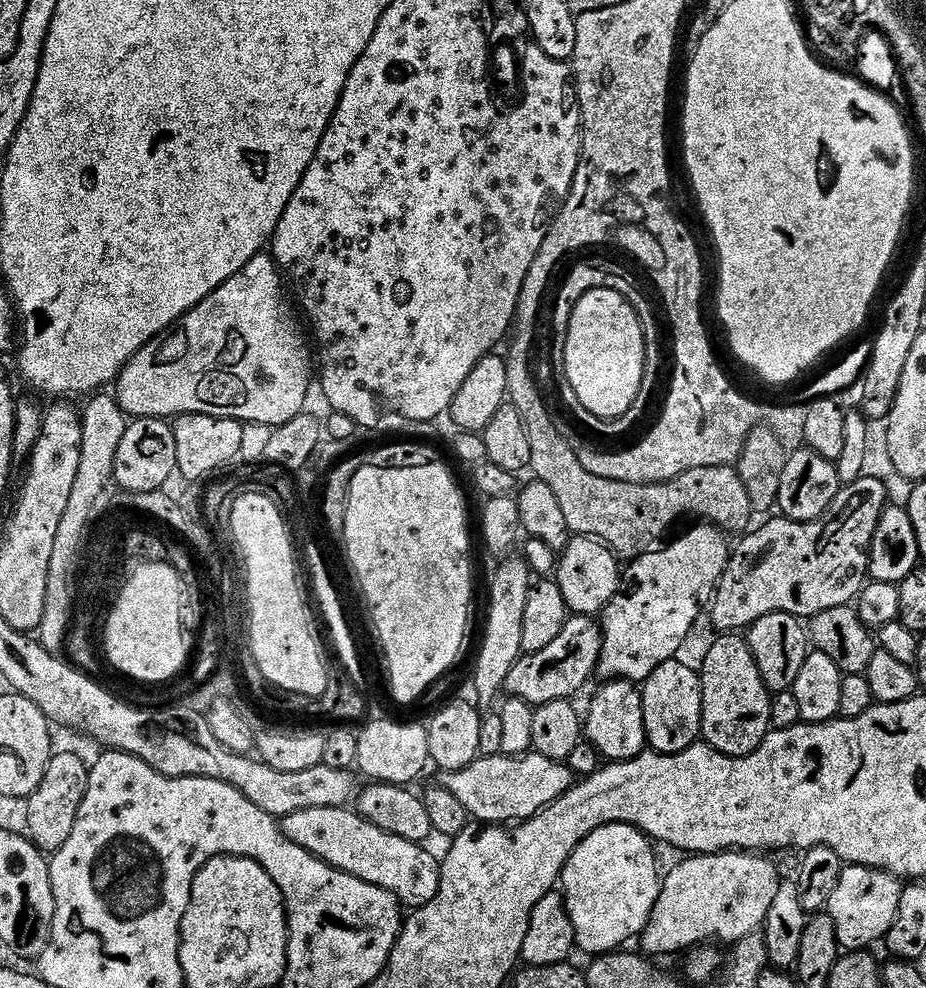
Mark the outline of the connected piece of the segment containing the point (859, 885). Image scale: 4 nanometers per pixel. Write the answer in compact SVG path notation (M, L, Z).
M861 864L847 865L826 909L827 915L834 918L841 949L868 948L876 943L879 945L895 924L901 891L901 877L891 872L881 868L867 868Z

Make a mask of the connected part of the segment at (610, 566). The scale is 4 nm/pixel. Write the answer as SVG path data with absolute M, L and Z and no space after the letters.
M573 535L567 547L559 553L554 579L562 590L562 598L566 598L569 613L595 617L603 613L604 607L619 594L622 564L604 541L596 540L593 536Z

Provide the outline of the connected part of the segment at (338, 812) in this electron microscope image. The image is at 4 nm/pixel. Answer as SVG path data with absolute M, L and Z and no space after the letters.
M351 807L298 810L298 814L283 817L282 827L285 834L295 844L302 846L308 852L314 853L320 860L327 861L328 864L332 864L343 872L362 877L374 885L390 890L400 900L401 905L408 907L409 904L409 909L415 910L426 906L434 898L434 894L438 894L441 861L437 857L435 860L427 852L427 847L410 842L406 838L400 838L398 834L387 832Z

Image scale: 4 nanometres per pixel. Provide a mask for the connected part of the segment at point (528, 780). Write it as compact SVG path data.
M535 750L522 756L484 754L462 770L443 773L442 787L466 806L469 817L477 816L488 824L504 824L507 820L523 822L537 816L550 803L548 768L550 761L546 754Z

